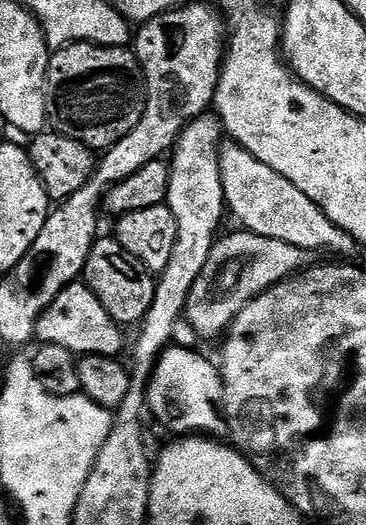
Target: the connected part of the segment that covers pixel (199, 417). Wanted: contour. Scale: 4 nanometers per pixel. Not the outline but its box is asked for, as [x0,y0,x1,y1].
[146,345,228,437]

